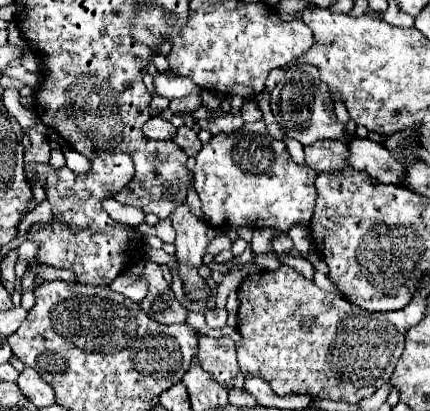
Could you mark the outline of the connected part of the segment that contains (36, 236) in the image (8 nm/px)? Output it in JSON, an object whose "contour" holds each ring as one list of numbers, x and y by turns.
{"contour":[[103,153,103,157,97,157,91,163,93,169,87,175,77,175,67,167,55,171,49,163,29,165,25,169,27,179,37,179,43,183,47,199,53,207,53,225,43,225,29,231,29,239,41,245,37,259,43,265,71,269,79,283,109,285,129,261,137,259,139,249,129,241,133,229,113,221,101,207,101,201,127,185,127,181,133,177,133,165,127,153]]}

